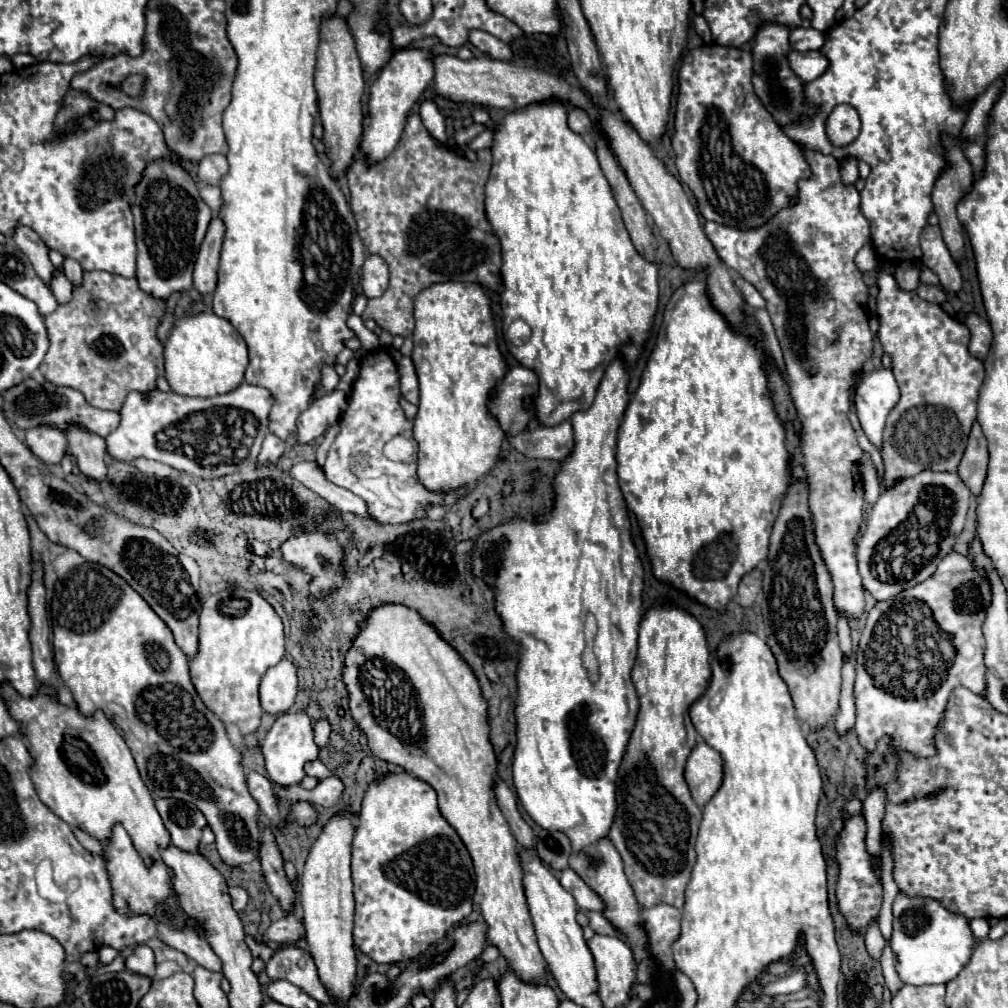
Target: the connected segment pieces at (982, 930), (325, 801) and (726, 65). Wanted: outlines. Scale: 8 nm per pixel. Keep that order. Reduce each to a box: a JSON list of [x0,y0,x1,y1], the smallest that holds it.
[[970,919,990,941],[302,777,344,807],[672,45,808,227]]

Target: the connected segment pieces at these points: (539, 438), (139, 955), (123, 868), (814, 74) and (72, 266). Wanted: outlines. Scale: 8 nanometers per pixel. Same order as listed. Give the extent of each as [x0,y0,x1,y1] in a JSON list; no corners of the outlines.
[[508,421,574,461],[126,945,154,975],[104,827,176,917],[788,51,830,83],[64,259,82,289]]

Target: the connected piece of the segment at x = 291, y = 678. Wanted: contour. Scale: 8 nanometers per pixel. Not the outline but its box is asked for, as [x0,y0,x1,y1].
[260,659,298,715]

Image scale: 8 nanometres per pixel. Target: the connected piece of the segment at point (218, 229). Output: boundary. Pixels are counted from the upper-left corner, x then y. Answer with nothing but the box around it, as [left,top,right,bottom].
[194,217,224,295]

